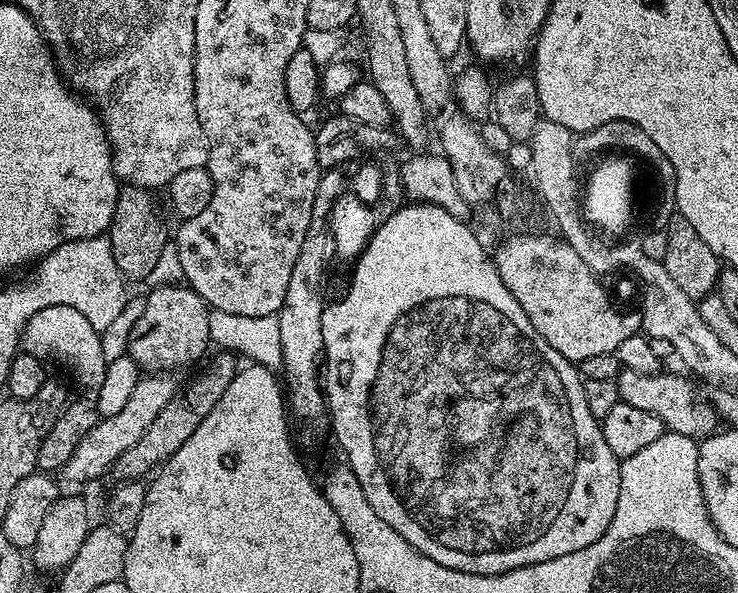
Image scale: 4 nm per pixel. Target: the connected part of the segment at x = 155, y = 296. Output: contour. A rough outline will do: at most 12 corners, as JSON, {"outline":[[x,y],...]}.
{"outline":[[183,283],[152,289],[126,352],[172,374],[210,348],[210,309]]}

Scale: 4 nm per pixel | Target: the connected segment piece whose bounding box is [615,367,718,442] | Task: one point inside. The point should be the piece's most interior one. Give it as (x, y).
(671, 399)

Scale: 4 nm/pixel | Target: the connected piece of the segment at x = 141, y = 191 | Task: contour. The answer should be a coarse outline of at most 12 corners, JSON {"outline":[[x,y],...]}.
{"outline":[[124,186],[107,230],[125,281],[147,281],[170,232],[147,188]]}

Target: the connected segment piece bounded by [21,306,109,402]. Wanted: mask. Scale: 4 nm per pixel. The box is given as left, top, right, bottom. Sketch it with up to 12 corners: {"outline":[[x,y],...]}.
{"outline":[[74,307],[30,318],[21,349],[61,362],[94,402],[109,361],[101,333]]}

